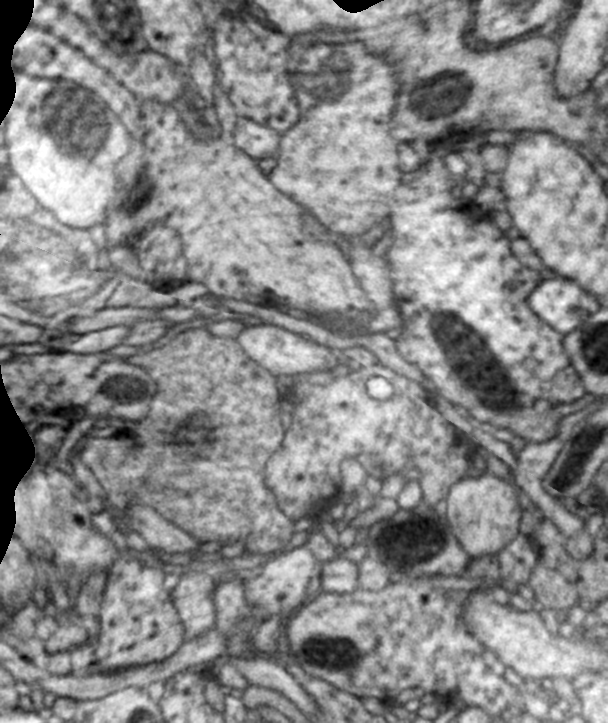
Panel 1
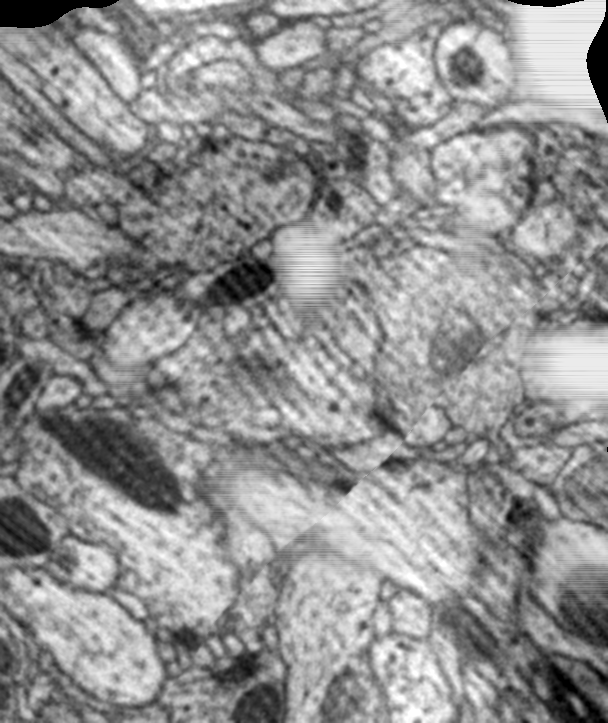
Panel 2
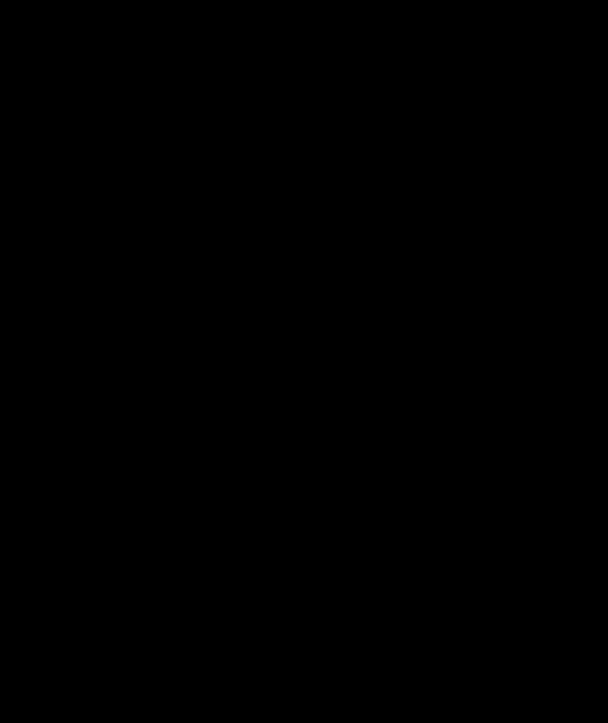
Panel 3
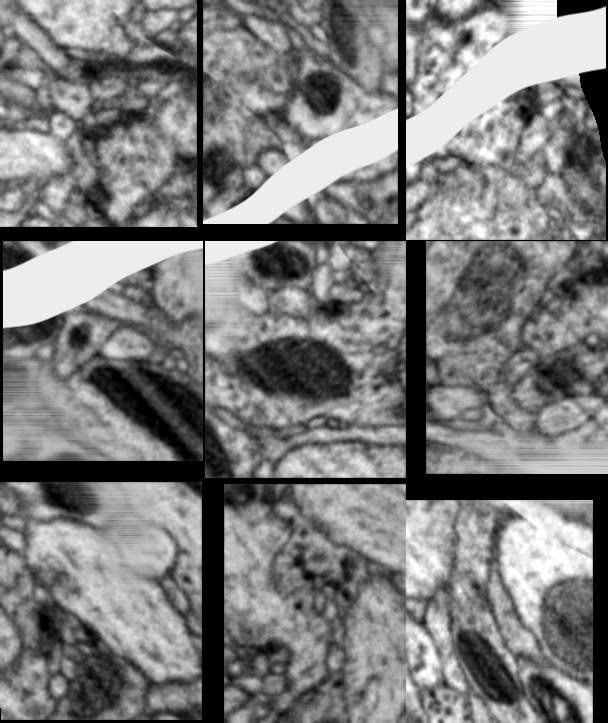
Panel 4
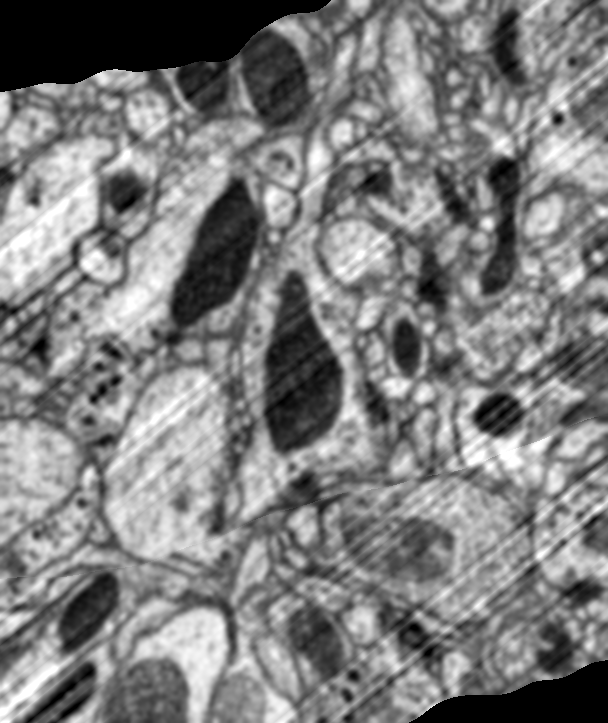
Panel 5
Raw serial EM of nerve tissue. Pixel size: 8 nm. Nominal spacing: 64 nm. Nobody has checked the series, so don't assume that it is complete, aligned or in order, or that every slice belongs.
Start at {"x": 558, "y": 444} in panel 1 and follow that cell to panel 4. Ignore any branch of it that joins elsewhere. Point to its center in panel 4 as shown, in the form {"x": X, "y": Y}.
{"x": 127, "y": 344}

